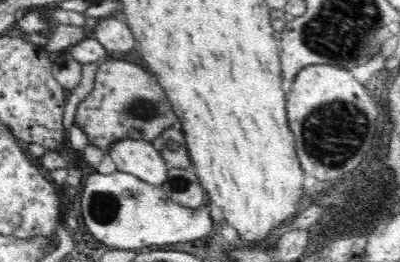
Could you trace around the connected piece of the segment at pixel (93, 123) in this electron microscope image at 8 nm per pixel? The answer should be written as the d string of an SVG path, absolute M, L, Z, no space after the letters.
M103 60L95 72L94 86L76 109L73 124L78 124L94 144L107 152L119 139L137 139L152 142L167 128L178 122L163 87L155 76L129 61Z

